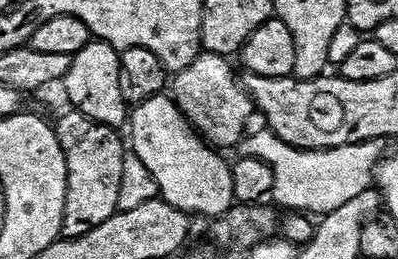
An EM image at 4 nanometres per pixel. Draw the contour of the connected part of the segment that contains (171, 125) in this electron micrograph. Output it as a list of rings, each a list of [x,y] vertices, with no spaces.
[[[162,95],[155,99],[147,99],[143,104],[136,106],[131,113],[133,125],[132,152],[143,159],[143,167],[155,175],[155,183],[160,196],[168,205],[174,205],[182,213],[216,219],[229,212],[235,204],[233,196],[233,171],[230,162],[225,162],[218,150],[208,146],[201,140],[196,129],[186,121],[172,96]]]

